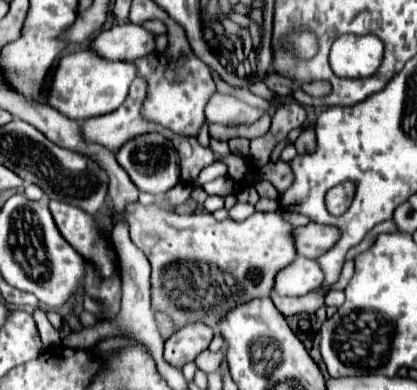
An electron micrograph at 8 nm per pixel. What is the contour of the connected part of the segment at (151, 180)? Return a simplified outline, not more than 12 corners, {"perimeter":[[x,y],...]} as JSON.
{"perimeter":[[158,135],[128,141],[116,161],[132,183],[164,195],[180,183],[172,143]]}

